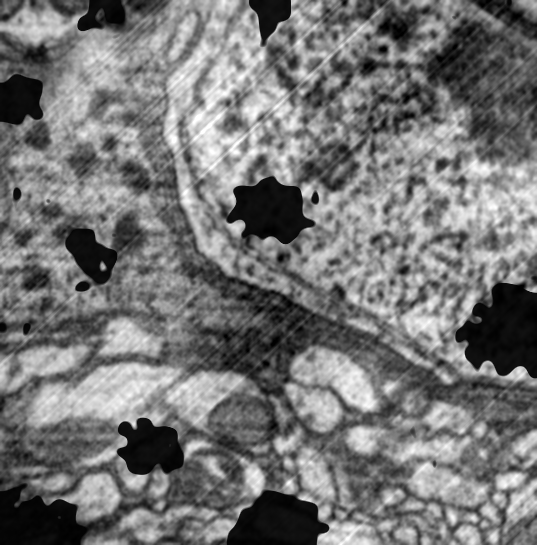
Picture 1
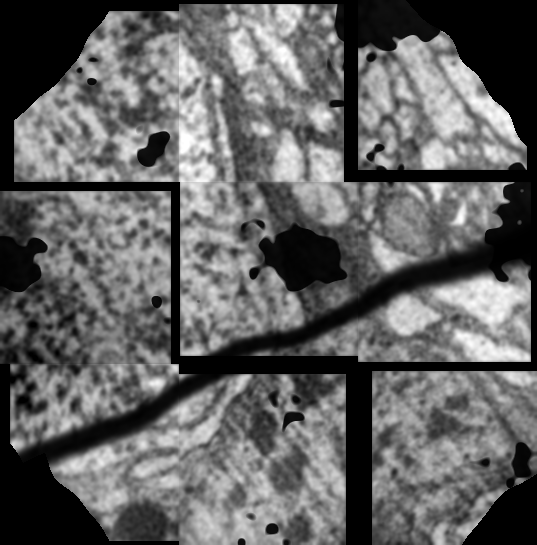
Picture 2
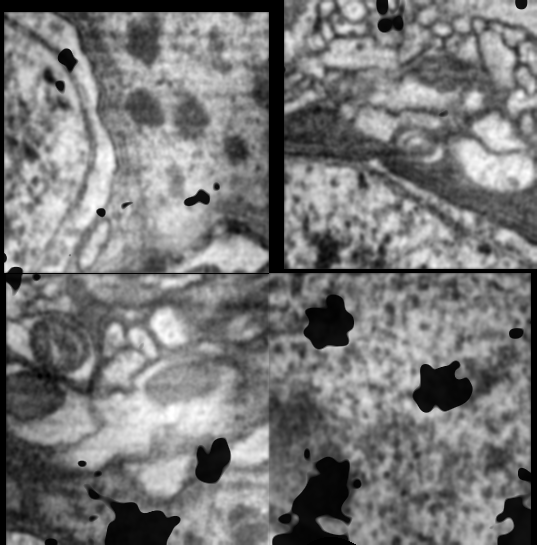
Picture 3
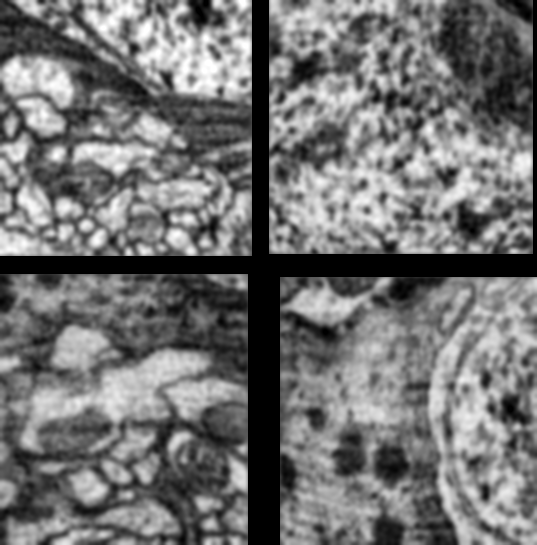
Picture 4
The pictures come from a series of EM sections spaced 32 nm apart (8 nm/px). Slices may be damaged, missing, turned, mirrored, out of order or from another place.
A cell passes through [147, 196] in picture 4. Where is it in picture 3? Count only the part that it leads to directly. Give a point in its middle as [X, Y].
[349, 53]

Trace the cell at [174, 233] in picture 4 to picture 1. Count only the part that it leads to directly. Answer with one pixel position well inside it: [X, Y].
[467, 534]

